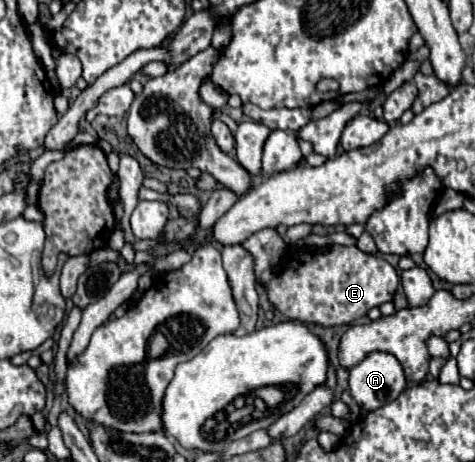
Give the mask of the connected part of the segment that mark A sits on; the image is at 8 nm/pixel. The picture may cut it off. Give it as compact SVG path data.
M370 352L350 370L348 386L352 398L362 408L376 410L406 390L406 378L394 354Z

